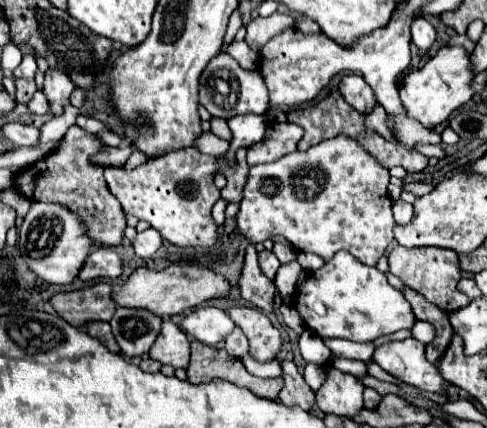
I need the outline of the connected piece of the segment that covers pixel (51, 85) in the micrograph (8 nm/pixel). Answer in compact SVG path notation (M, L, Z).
M48 70L44 78L44 96L50 104L50 114L54 118L64 114L64 108L70 104L70 94L74 92L74 84L60 70Z

